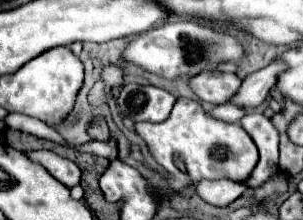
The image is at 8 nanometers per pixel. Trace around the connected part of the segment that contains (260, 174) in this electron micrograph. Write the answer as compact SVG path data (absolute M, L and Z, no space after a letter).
M247 113L239 121L239 125L251 135L259 149L259 163L253 169L246 183L249 187L258 187L267 181L267 175L277 173L277 163L279 163L279 135L277 129L271 125L269 117L257 115L257 113Z

